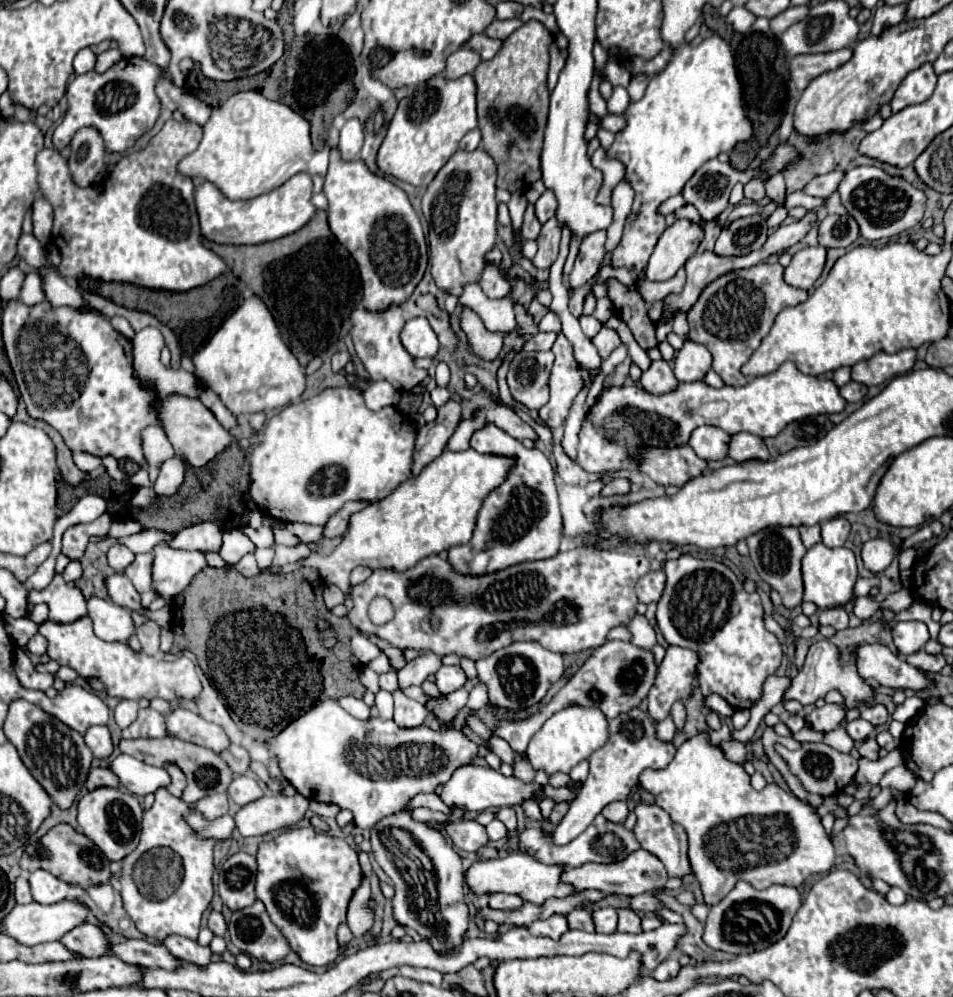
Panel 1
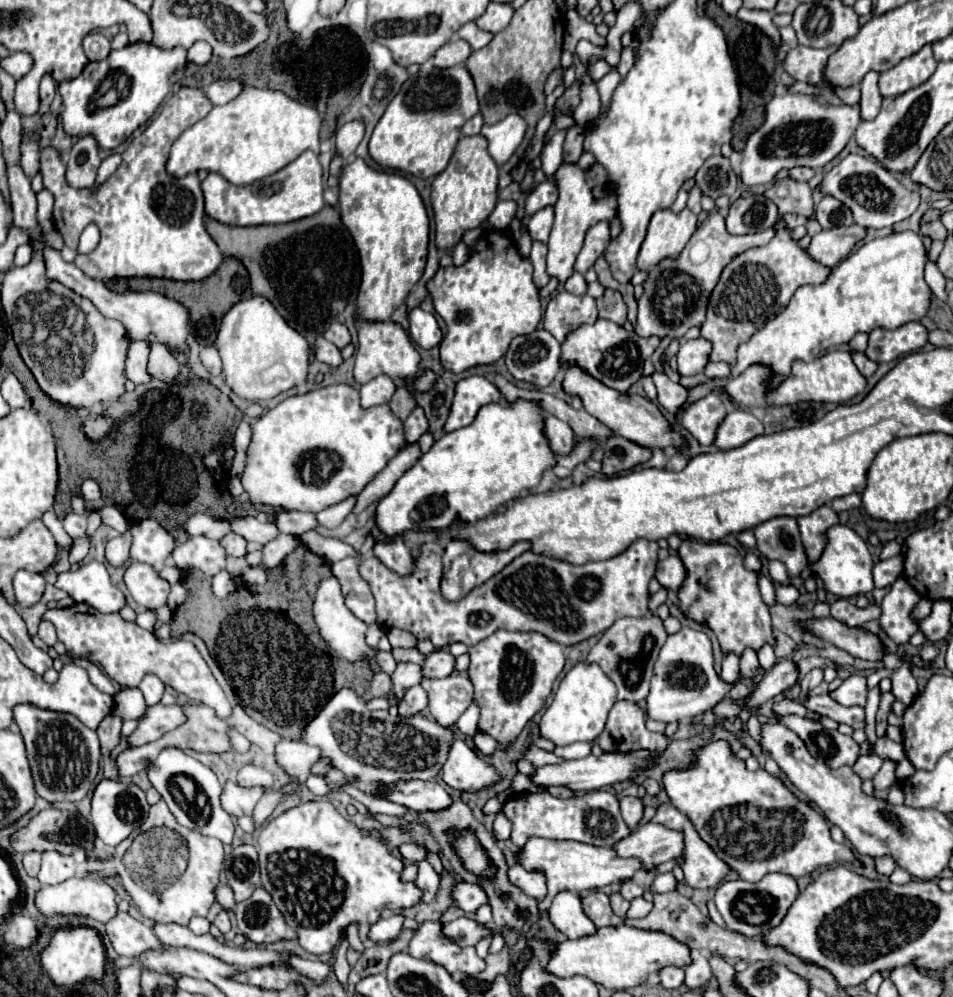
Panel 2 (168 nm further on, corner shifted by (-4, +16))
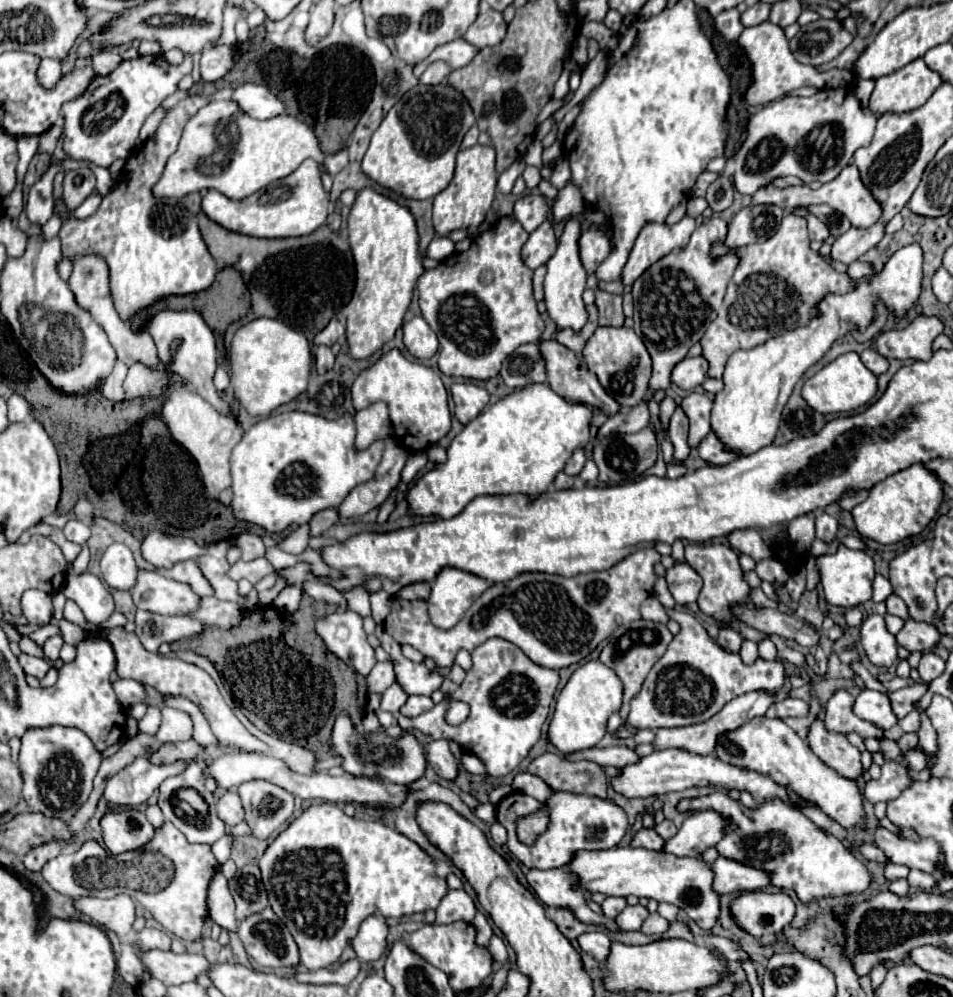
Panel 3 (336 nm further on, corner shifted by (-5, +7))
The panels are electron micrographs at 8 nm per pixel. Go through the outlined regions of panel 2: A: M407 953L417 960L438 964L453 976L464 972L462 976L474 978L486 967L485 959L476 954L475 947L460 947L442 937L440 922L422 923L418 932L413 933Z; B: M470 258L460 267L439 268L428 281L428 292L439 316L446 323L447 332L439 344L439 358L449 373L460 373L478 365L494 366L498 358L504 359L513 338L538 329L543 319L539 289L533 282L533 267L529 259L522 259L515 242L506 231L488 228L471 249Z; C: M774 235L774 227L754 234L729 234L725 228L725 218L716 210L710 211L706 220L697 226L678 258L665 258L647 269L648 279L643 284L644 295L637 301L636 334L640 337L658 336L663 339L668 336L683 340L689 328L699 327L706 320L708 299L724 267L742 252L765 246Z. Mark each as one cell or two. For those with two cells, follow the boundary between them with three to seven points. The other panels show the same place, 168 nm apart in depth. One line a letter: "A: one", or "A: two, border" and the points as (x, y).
A: one
B: one
C: one

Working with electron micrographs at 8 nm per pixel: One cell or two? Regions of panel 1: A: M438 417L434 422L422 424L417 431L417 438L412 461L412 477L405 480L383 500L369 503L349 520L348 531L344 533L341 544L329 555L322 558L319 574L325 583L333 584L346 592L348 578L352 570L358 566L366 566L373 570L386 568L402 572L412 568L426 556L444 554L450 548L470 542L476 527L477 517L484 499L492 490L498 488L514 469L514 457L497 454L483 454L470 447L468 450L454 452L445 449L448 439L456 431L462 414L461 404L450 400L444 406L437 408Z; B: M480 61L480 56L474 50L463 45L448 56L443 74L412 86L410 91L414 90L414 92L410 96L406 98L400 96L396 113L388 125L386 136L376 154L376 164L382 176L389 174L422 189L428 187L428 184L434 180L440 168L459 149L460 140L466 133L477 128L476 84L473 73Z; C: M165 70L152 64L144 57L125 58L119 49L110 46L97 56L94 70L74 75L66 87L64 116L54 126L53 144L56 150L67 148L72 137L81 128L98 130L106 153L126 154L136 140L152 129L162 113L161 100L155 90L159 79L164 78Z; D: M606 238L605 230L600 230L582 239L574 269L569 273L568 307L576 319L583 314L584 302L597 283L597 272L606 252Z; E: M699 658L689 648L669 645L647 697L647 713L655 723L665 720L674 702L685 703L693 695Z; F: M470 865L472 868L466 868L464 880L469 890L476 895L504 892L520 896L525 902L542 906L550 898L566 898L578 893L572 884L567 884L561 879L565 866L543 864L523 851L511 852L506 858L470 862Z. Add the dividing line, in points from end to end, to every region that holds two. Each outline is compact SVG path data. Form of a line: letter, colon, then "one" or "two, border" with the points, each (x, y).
A: two, border (444, 448), (428, 463), (412, 477)
B: two, border (443, 73), (450, 79), (466, 74), (472, 75)
C: two, border (122, 57), (102, 73), (93, 70)
D: two, border (597, 273), (582, 285), (569, 288)
E: one
F: one

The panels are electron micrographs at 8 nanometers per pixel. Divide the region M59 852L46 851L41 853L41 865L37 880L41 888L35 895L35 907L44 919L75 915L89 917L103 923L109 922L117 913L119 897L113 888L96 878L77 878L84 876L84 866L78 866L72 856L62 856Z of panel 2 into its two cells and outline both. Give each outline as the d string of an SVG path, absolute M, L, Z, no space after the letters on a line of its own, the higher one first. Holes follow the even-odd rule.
M59 852L41 853L41 865L37 874L40 885L56 885L76 876L84 876L84 866L78 866L72 856Z
M77 878L56 885L41 885L35 895L35 907L44 919L75 915L89 917L103 923L109 922L117 913L119 897L113 888L104 881L96 878Z

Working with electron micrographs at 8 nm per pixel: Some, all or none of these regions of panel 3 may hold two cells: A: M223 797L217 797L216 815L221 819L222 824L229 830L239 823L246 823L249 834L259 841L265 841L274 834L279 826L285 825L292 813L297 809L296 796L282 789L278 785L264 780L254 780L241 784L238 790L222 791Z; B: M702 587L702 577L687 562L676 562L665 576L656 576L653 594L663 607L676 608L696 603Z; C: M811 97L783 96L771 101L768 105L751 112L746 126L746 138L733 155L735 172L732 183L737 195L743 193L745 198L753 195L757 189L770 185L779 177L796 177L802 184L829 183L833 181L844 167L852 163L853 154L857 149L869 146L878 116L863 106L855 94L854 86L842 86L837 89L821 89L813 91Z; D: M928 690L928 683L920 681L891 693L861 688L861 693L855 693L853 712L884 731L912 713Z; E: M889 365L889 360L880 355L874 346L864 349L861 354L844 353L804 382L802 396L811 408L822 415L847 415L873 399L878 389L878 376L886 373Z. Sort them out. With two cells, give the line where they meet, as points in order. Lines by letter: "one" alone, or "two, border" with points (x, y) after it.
A: two, border (236, 790), (235, 792), (244, 810), (244, 821)
B: two, border (664, 576), (669, 591), (677, 606)
C: one
D: two, border (889, 693), (892, 712), (898, 719)
E: two, border (860, 354), (860, 360), (877, 376)

